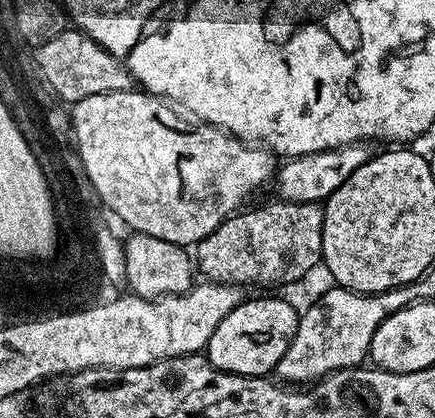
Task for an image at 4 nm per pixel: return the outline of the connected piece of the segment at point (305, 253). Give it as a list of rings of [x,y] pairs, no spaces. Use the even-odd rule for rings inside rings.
[[[272,201],[272,205],[248,208],[228,217],[194,246],[194,264],[206,280],[240,287],[291,285],[301,280],[315,264],[318,266],[322,262],[322,204],[314,201]]]

